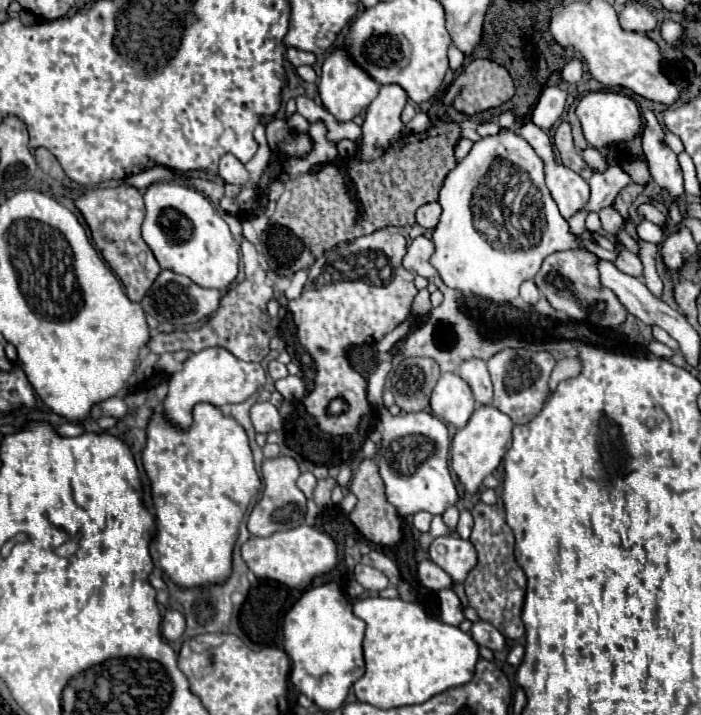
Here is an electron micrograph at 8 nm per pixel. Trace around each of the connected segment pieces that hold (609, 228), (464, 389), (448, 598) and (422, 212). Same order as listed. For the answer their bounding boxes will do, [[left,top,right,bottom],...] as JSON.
[[598,206,624,234],[430,372,476,428],[438,588,464,626],[416,202,442,230]]

